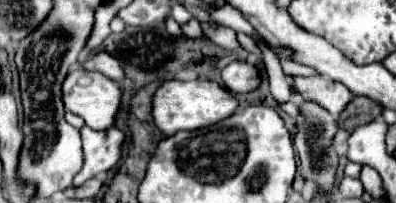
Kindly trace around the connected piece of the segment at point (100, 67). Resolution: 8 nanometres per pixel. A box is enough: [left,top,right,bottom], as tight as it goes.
[81,51,123,81]

